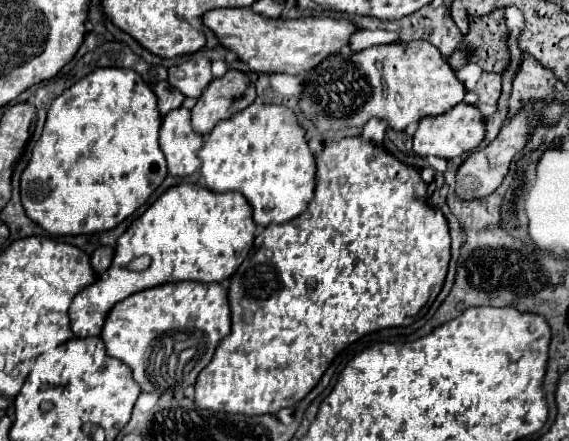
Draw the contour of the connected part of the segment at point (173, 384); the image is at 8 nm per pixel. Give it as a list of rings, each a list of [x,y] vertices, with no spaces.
[[[175,282],[175,284],[161,284],[161,286],[155,286],[155,288],[149,288],[149,290],[143,290],[143,292],[137,292],[129,298],[125,298],[123,302],[119,302],[107,316],[107,322],[103,326],[103,332],[101,332],[101,338],[105,342],[105,348],[107,348],[107,354],[113,356],[113,358],[119,358],[123,360],[131,370],[133,370],[133,376],[137,380],[137,384],[141,386],[143,392],[155,392],[155,394],[165,394],[167,390],[169,392],[183,392],[187,386],[195,384],[197,382],[197,376],[199,372],[211,362],[213,354],[215,354],[215,348],[217,344],[229,336],[231,332],[231,308],[229,308],[229,300],[227,300],[227,288],[223,284],[203,284],[203,282]]]

